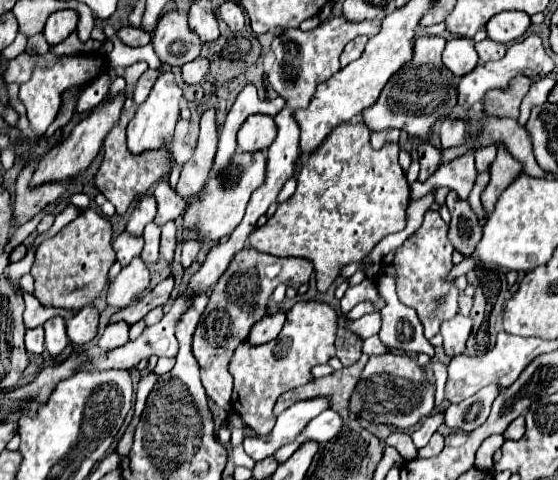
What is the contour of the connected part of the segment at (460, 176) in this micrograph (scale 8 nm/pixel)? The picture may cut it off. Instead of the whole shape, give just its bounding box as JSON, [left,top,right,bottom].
[410,152,476,200]

